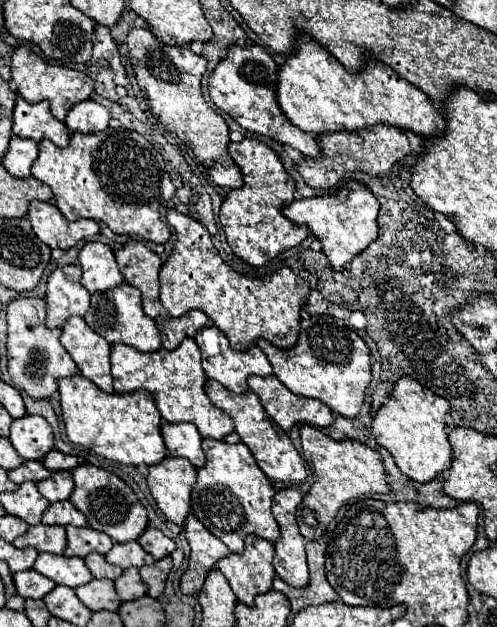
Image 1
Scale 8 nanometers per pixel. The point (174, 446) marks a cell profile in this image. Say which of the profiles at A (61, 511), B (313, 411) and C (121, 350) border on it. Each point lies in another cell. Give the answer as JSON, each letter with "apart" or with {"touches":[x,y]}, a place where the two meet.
{"A":"apart","B":"apart","C":{"touches":[188,422]}}

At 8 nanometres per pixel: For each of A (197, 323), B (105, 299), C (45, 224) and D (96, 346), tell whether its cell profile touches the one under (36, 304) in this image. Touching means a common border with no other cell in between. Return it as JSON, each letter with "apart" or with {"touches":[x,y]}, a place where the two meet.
{"A":"apart","B":"apart","C":"apart","D":{"touches":[67,351]}}

